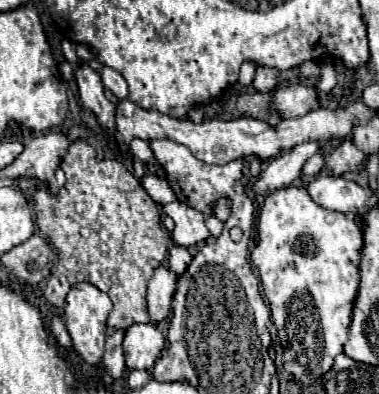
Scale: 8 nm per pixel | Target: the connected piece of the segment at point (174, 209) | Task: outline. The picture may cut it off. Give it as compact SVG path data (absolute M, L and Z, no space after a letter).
M178 200L164 204L162 206L164 214L168 214L174 220L174 232L172 232L172 240L178 246L192 246L192 244L200 244L204 238L208 238L208 228L206 228L206 218L204 212L198 212L194 208L190 208L188 204L182 204Z

